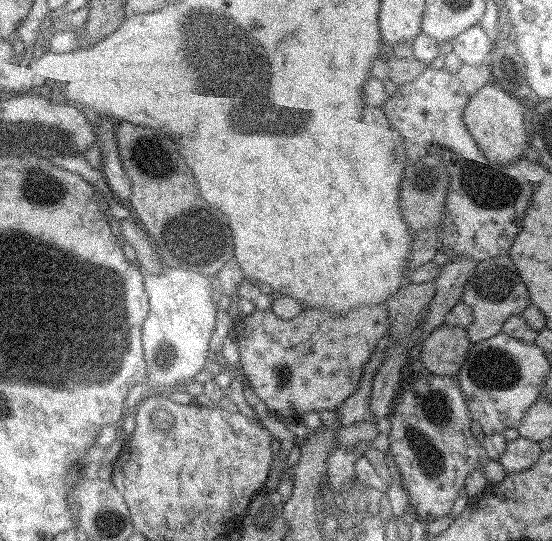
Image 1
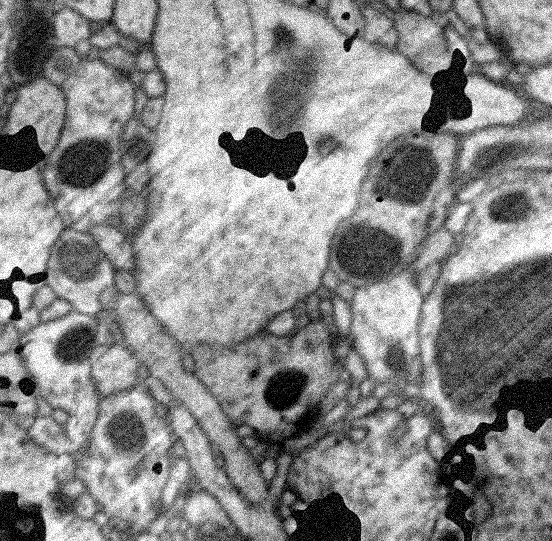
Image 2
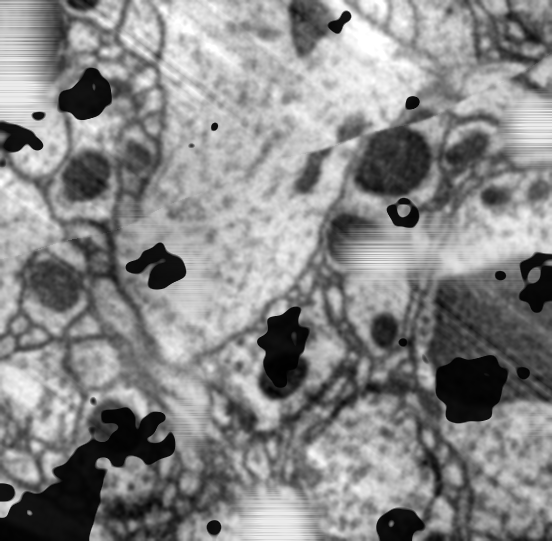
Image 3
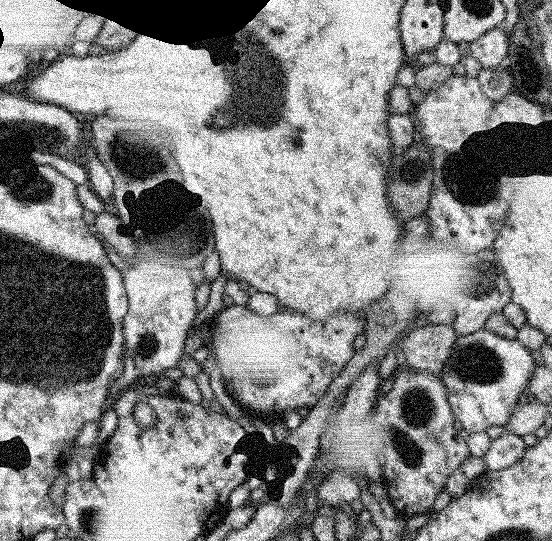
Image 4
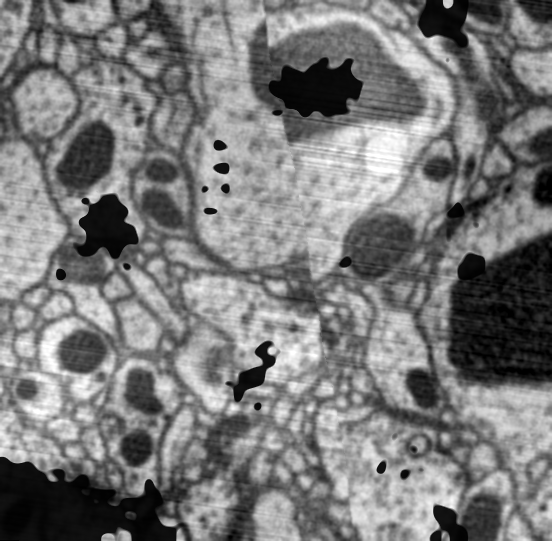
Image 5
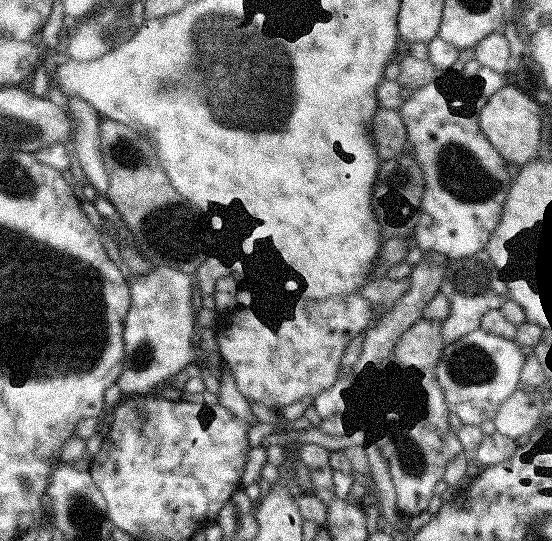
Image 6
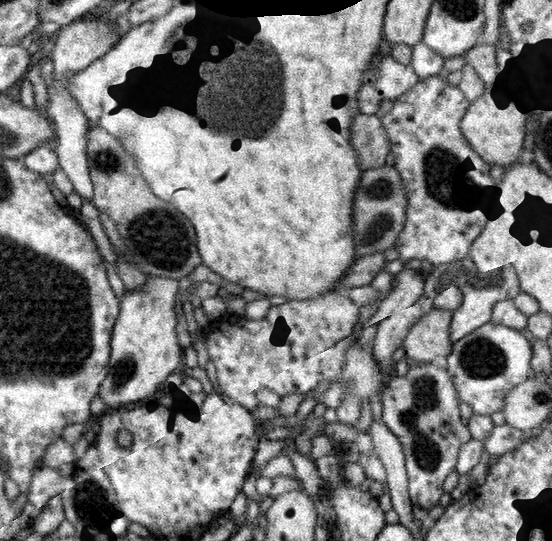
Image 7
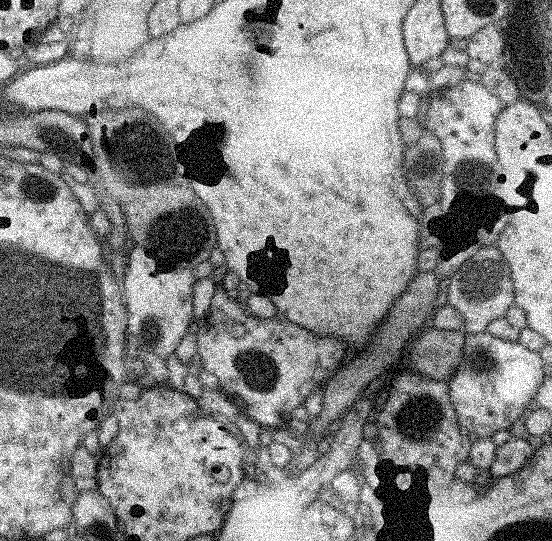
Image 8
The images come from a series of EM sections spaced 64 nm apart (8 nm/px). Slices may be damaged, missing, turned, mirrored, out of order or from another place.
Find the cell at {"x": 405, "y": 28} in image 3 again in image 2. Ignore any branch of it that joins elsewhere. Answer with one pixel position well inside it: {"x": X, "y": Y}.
{"x": 378, "y": 29}

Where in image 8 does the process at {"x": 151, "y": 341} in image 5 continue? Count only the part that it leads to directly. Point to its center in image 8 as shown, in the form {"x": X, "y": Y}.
{"x": 436, "y": 354}

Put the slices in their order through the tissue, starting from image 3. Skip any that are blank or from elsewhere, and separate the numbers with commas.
3, 8, 2, 4, 1, 6, 7, 5

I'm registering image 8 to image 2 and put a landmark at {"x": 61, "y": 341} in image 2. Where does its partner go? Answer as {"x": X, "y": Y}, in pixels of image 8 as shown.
{"x": 497, "y": 360}

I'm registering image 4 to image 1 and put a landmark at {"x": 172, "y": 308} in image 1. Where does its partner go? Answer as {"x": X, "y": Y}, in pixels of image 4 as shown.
{"x": 152, "y": 303}

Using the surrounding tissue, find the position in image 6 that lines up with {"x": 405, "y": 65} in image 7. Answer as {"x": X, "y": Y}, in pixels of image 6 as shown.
{"x": 418, "y": 58}

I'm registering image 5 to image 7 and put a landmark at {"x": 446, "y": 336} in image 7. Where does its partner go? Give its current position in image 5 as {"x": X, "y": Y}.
{"x": 116, "y": 329}

